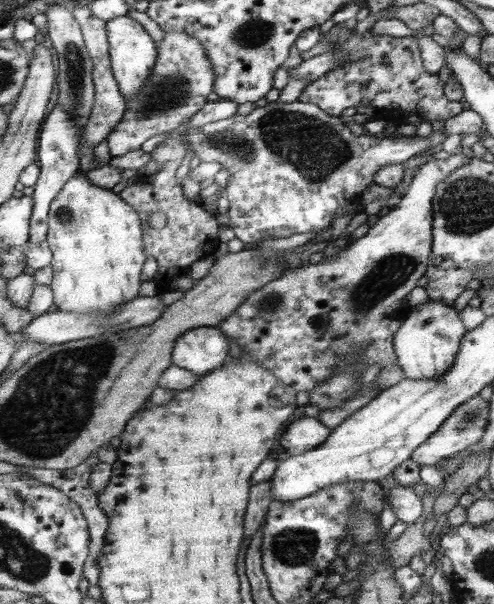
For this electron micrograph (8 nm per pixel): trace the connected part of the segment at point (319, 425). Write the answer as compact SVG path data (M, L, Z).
M301 414L285 428L286 434L280 438L284 456L302 455L311 449L322 446L331 435L331 429L326 427L317 417Z

